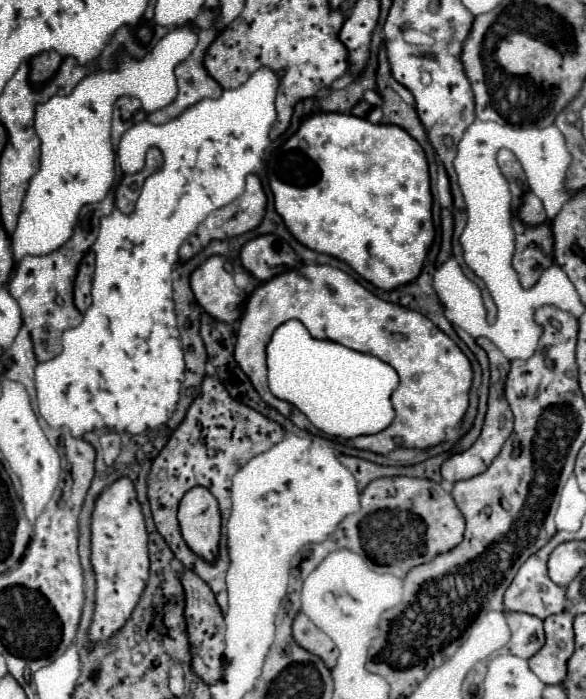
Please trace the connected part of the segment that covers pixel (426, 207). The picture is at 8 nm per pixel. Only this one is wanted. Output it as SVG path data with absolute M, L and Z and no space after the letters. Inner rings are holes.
M318 113L314 117L308 117L302 127L294 133L294 137L290 137L284 147L282 147L282 155L278 159L278 165L274 167L272 175L270 175L270 187L274 193L274 205L276 211L280 213L280 217L284 219L286 227L290 229L290 233L308 249L318 251L318 253L326 253L332 255L336 259L342 259L344 263L348 263L360 277L364 277L366 281L370 281L374 287L384 289L384 291L392 291L400 285L412 283L424 265L424 259L428 255L428 249L434 241L434 223L432 223L432 191L430 191L430 173L428 173L428 161L426 155L422 151L422 147L418 145L416 139L412 139L404 129L396 127L396 125L372 125L368 119L362 117L354 117L354 115L344 115L344 113Z

